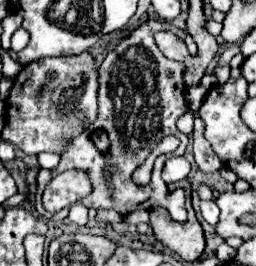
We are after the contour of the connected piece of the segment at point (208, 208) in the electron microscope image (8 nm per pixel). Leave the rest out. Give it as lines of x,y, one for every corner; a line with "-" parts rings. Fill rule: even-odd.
210,199
210,201
200,201
200,209
202,209
202,217
212,225
216,227
218,223
218,205

